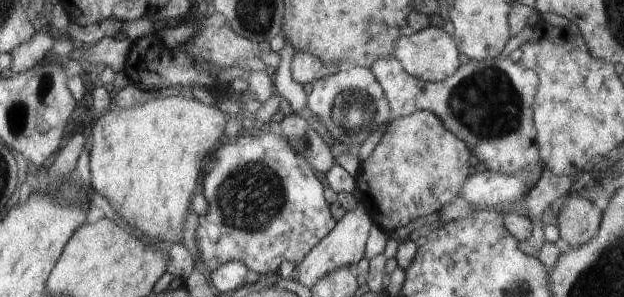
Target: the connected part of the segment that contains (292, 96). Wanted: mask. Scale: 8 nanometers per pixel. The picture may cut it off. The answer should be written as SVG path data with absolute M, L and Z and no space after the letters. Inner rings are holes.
M281 34L286 41L285 47L279 52L280 61L279 67L276 67L271 75L273 84L276 91L276 98L283 97L289 101L289 105L291 105L292 109L297 113L297 115L305 116L306 111L304 108L306 107L306 94L303 91L303 86L300 83L297 83L292 76L292 61L294 55L296 53L296 49L288 42L288 40L284 37L284 34Z

